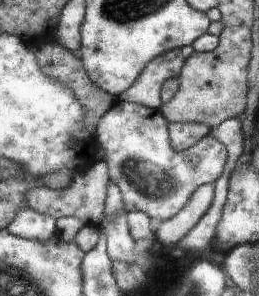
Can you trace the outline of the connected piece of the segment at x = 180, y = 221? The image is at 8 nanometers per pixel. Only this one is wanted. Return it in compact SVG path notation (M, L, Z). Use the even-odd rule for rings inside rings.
M204 184L193 193L192 199L176 216L162 222L155 238L165 246L172 246L188 235L188 232L202 219L213 202L215 184Z

